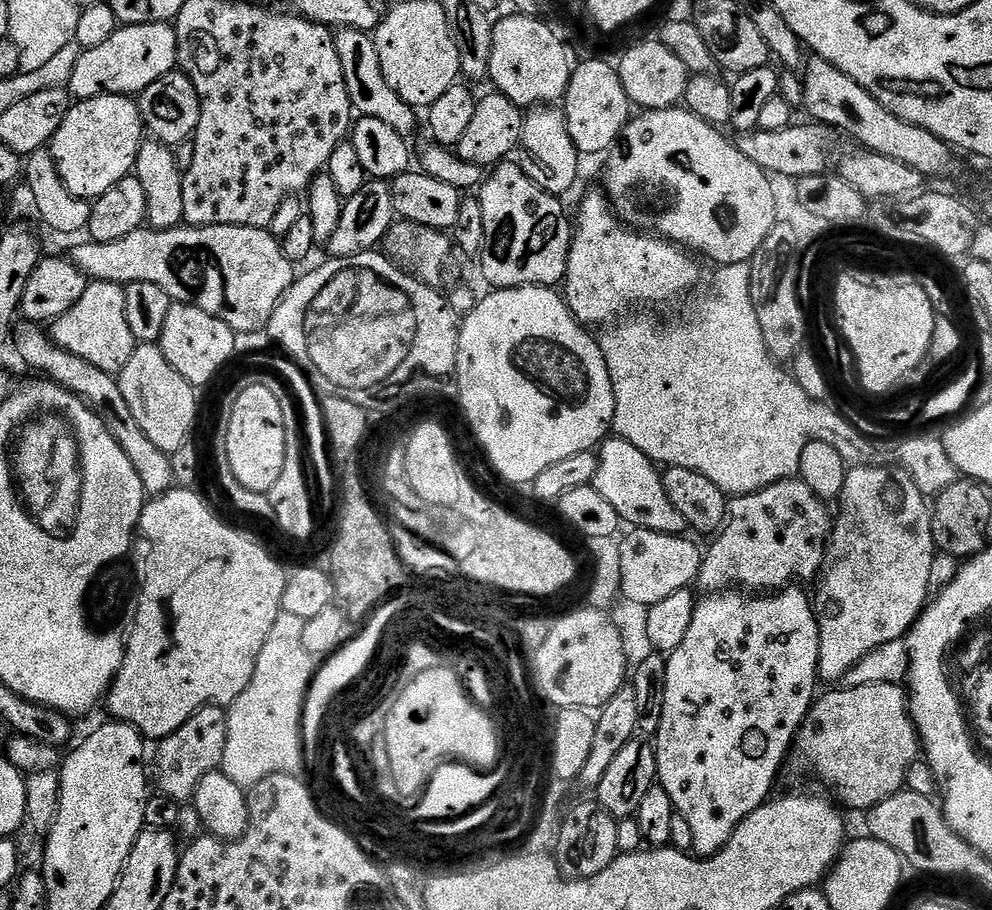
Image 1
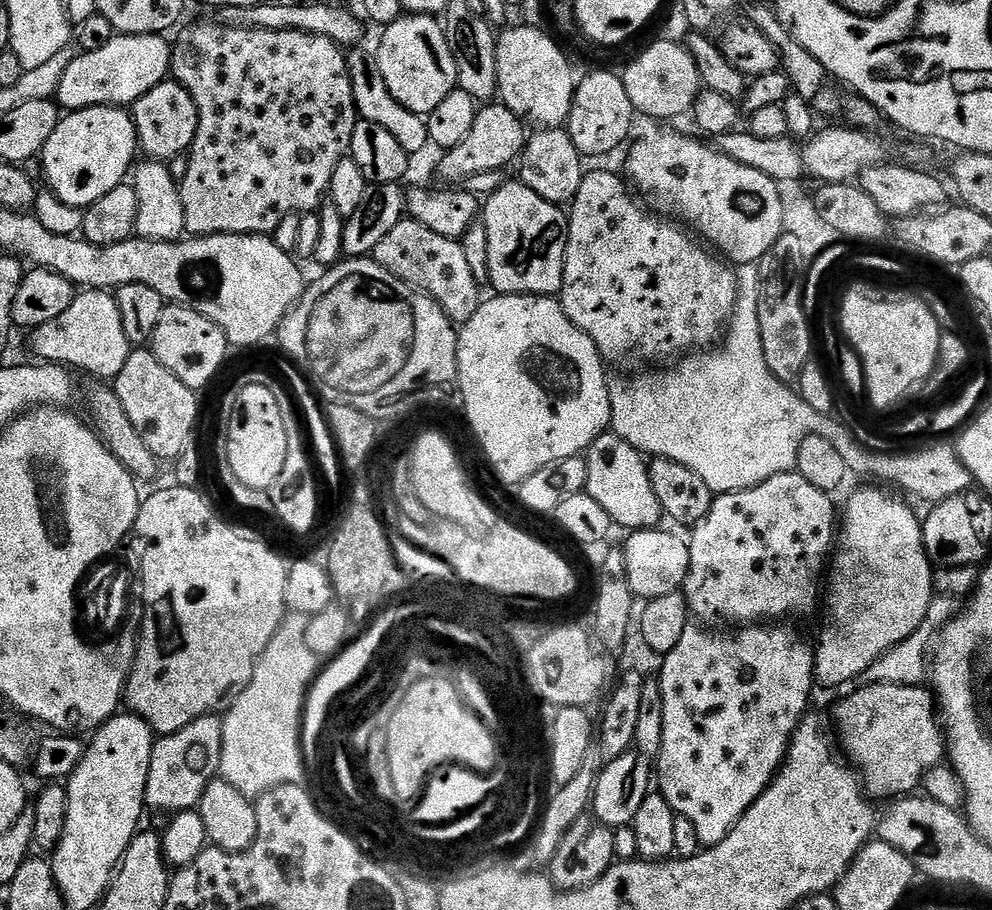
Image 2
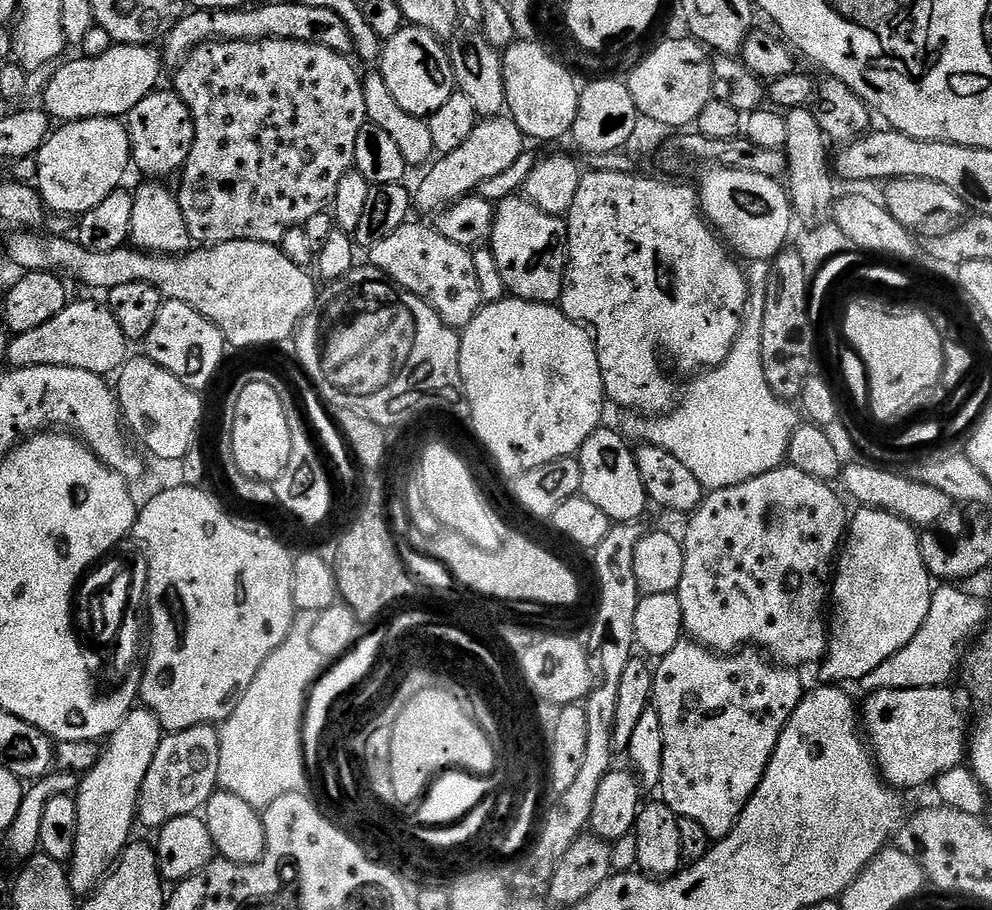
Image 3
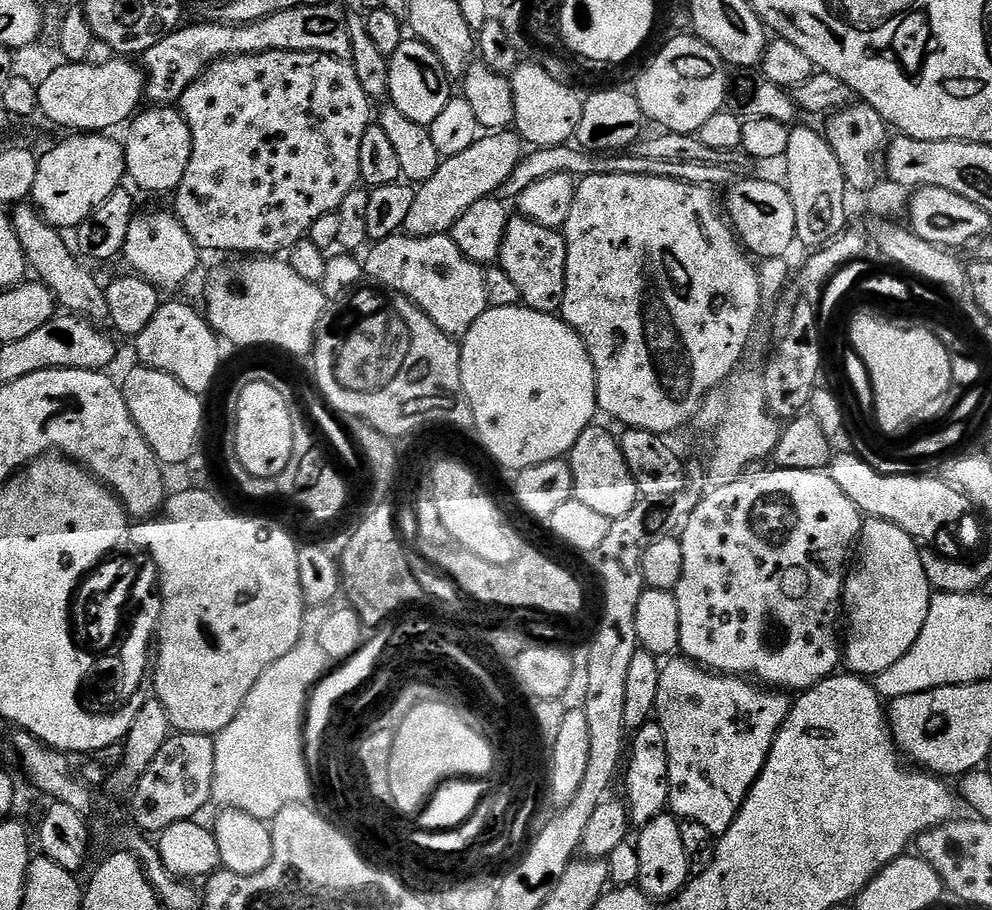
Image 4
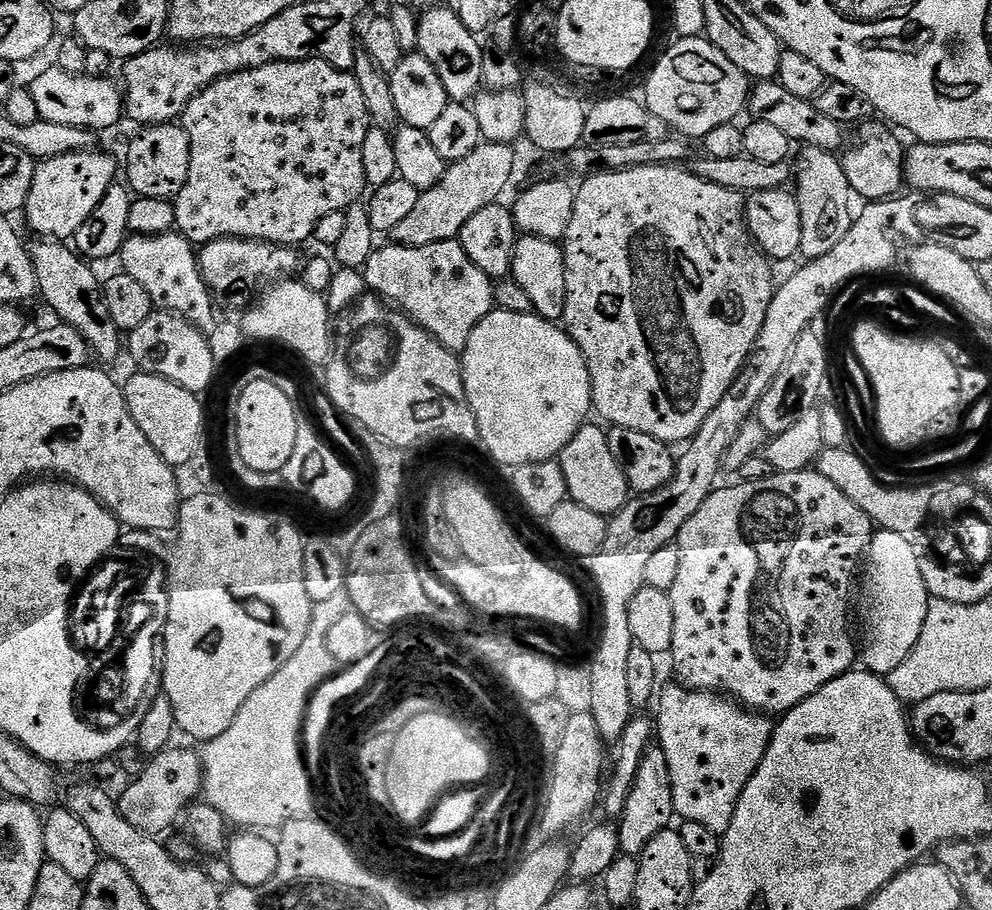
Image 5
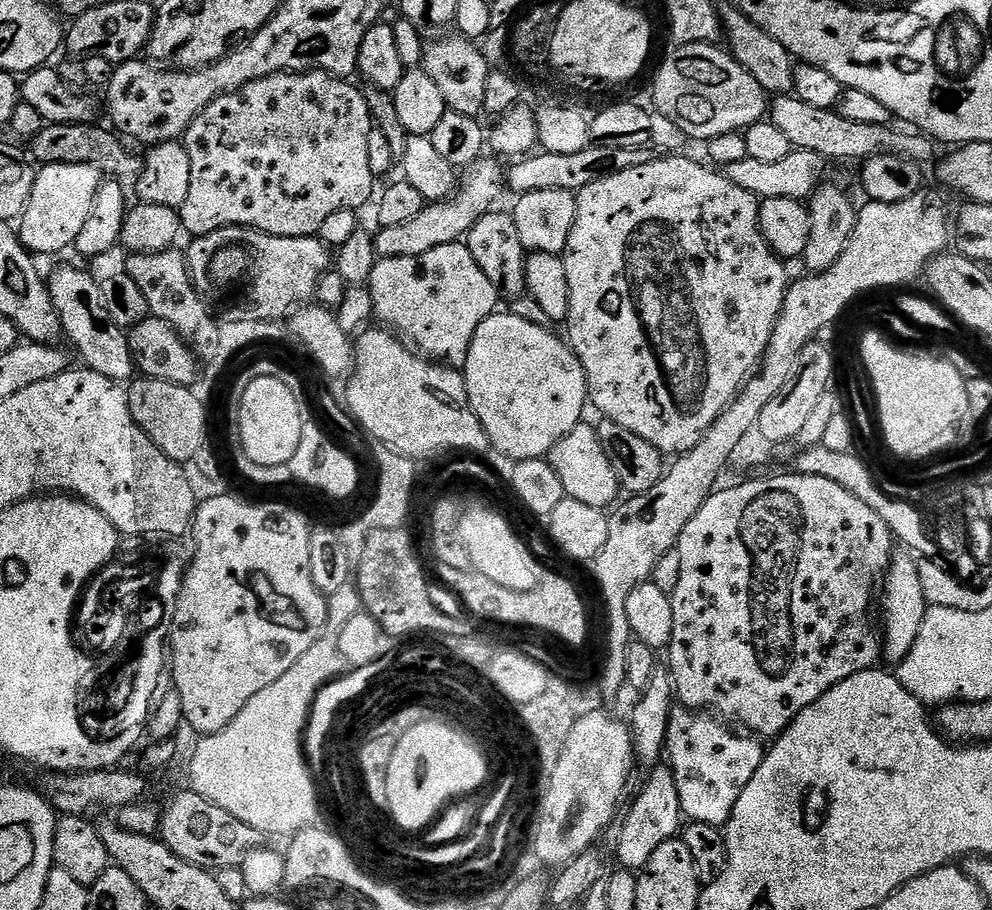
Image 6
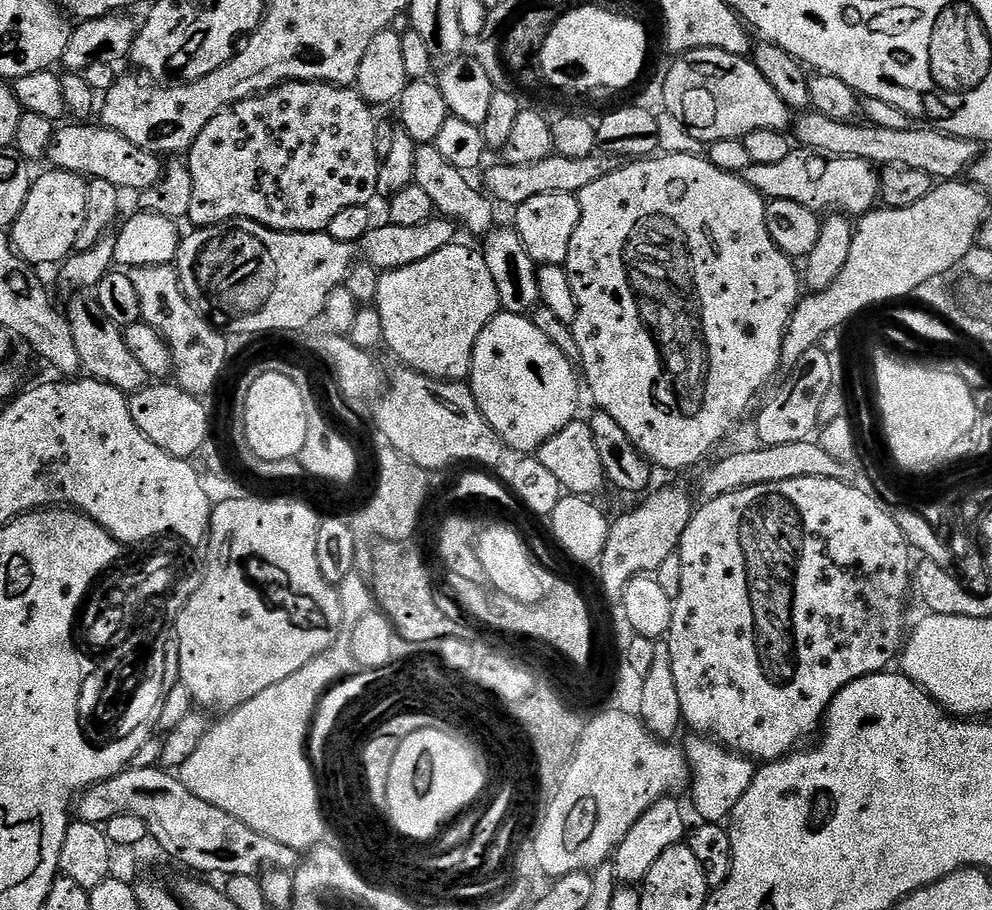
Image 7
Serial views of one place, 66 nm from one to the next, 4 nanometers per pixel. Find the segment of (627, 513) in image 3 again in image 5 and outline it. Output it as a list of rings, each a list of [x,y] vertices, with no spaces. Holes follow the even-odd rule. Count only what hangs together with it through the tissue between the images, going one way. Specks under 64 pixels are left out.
[[[592,423],[583,424],[578,434],[570,438],[570,442],[559,454],[558,463],[562,466],[562,474],[566,474],[568,500],[586,506],[586,510],[594,510],[594,514],[611,518],[628,503],[630,489],[622,466],[618,466],[614,454],[610,454],[607,431],[599,423]]]

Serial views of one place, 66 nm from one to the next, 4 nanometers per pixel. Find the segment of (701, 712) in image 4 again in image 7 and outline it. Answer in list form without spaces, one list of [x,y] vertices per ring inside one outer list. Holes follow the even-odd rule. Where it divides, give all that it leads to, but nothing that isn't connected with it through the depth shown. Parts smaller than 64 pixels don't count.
[[[696,739],[700,740],[692,740],[682,748],[684,756],[688,760],[692,804],[696,807],[701,821],[727,821],[732,815],[734,806],[738,806],[742,794],[746,794],[746,790],[750,790],[757,769],[747,756],[741,756],[740,753],[731,751],[711,739]]]

